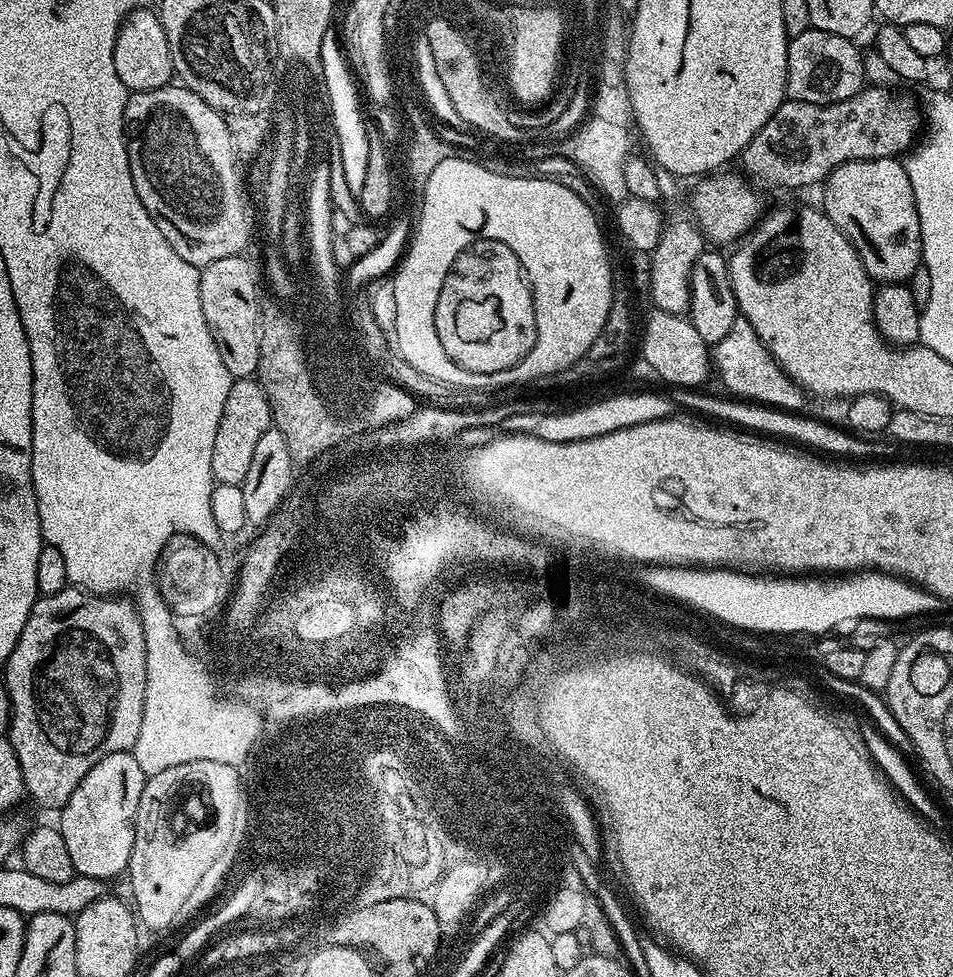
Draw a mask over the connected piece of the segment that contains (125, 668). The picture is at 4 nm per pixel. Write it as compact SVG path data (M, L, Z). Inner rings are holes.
M75 586L64 588L58 594L49 596L41 595L36 605L32 607L30 618L26 620L26 626L10 654L10 658L2 666L2 682L10 694L12 703L12 720L8 723L6 733L10 743L14 746L14 754L18 754L18 766L22 766L22 778L24 779L24 791L36 804L44 808L59 810L70 802L70 794L78 790L82 778L115 752L131 752L138 742L138 730L142 730L142 714L146 706L146 678L148 677L148 655L146 654L146 642L144 641L144 627L140 621L140 614L135 603L128 598L116 596L94 596L91 592L85 592Z

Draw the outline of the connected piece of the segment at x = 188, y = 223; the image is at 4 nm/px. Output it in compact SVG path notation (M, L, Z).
M176 82L158 90L131 93L124 111L128 161L138 198L142 198L142 206L162 230L166 242L201 270L210 262L218 262L218 258L241 255L252 236L252 208L244 197L244 172L236 157L238 141L229 122L217 117L198 94L179 91Z

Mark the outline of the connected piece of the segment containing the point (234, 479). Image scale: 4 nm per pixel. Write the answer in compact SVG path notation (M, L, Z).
M236 378L226 394L226 406L218 422L218 434L214 438L214 459L210 461L212 479L216 484L243 485L250 461L262 434L266 434L271 418L270 402L263 394L263 386L256 378Z

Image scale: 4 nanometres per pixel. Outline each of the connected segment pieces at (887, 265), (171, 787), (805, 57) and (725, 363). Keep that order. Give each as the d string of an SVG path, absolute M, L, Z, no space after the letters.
M895 156L851 160L838 165L823 181L823 188L822 211L855 246L866 274L880 284L911 281L914 273L922 267L924 251L914 186L910 186L903 163Z
M201 760L182 762L182 766L171 764L170 770L151 773L145 779L142 798L138 802L134 846L126 873L126 880L132 883L131 903L145 929L164 932L167 928L186 923L219 890L224 875L233 870L236 840L242 838L244 829L242 794L237 794L234 789L236 776L231 776L224 764Z
M807 28L788 42L788 69L786 70L786 96L811 104L837 104L865 87L864 57L851 39L838 34Z
M742 318L737 319L730 334L726 334L726 338L722 338L722 342L718 342L711 349L710 364L715 375L716 372L720 375L720 384L729 397L779 408L782 412L799 413L803 409L800 407L806 399L804 389L785 374L782 366L778 366L758 334L754 334L754 326L750 326L750 322Z

